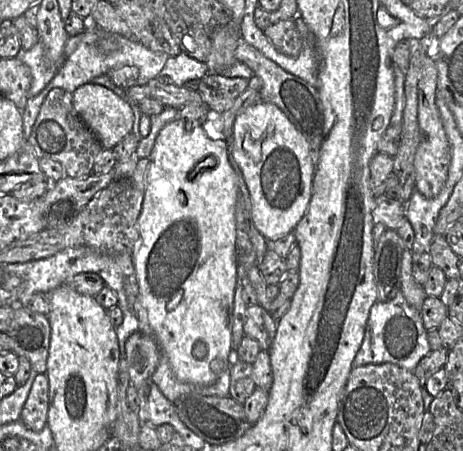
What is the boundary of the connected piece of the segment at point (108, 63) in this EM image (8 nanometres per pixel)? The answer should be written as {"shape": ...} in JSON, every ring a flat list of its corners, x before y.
{"shape":[[90,16,84,19,86,19,87,30,83,32,83,38,75,51,66,58,64,64,57,71,50,83,38,95,28,99,28,105,22,112,25,141,29,141,41,106,53,88,61,88,73,94,78,87,90,83,93,78,102,74,108,74,113,69,125,65,138,68,139,76,136,85,147,85,150,80,158,77,169,58,165,52,152,51,136,40,127,39,99,27]]}

